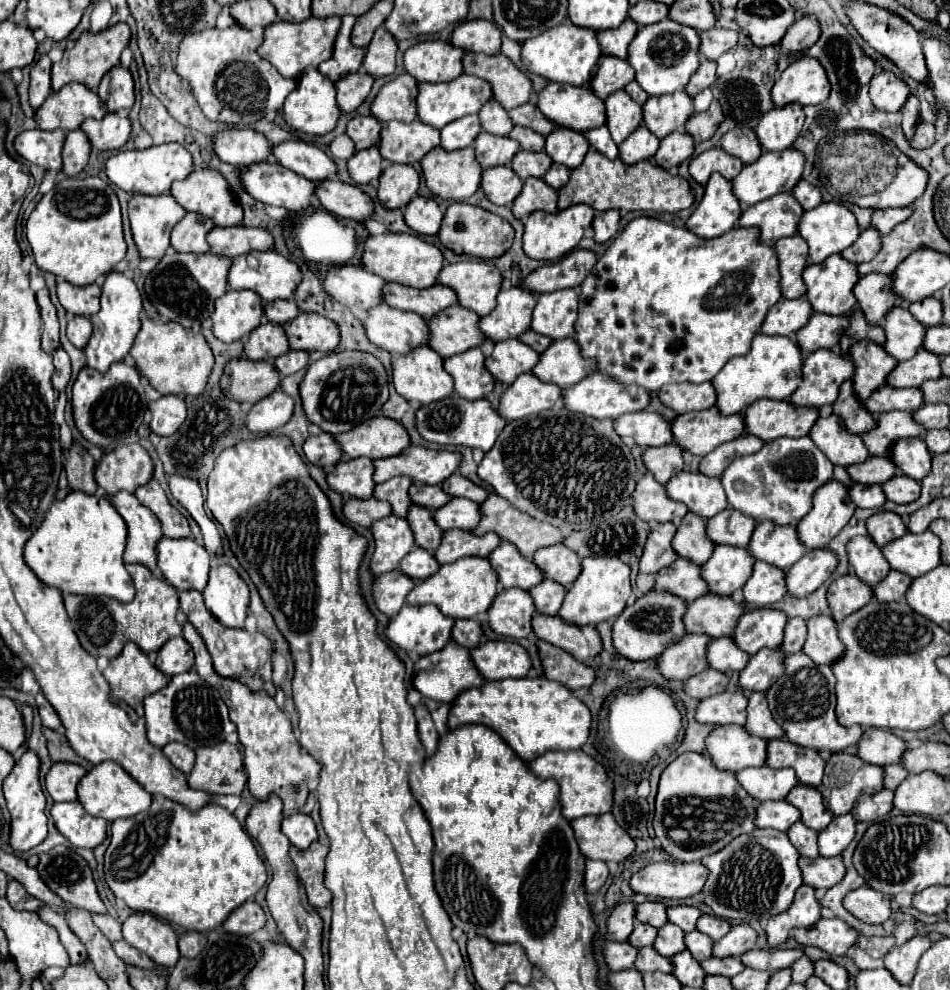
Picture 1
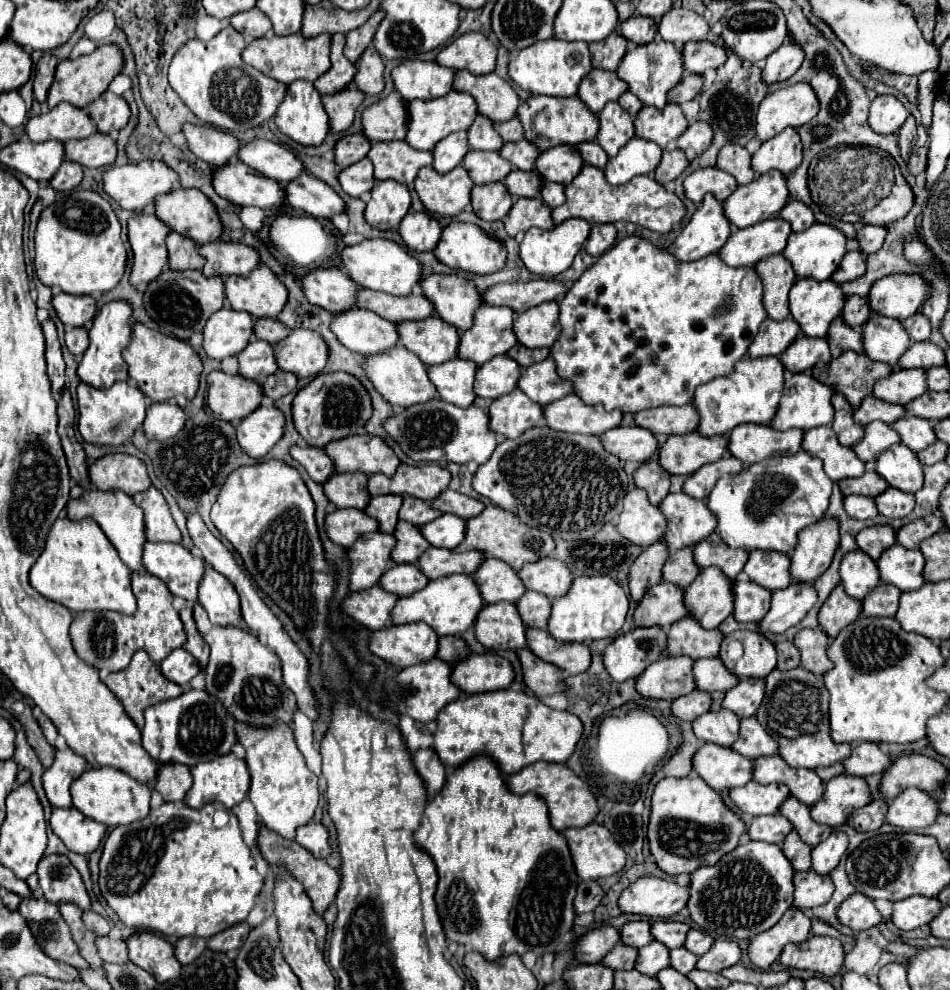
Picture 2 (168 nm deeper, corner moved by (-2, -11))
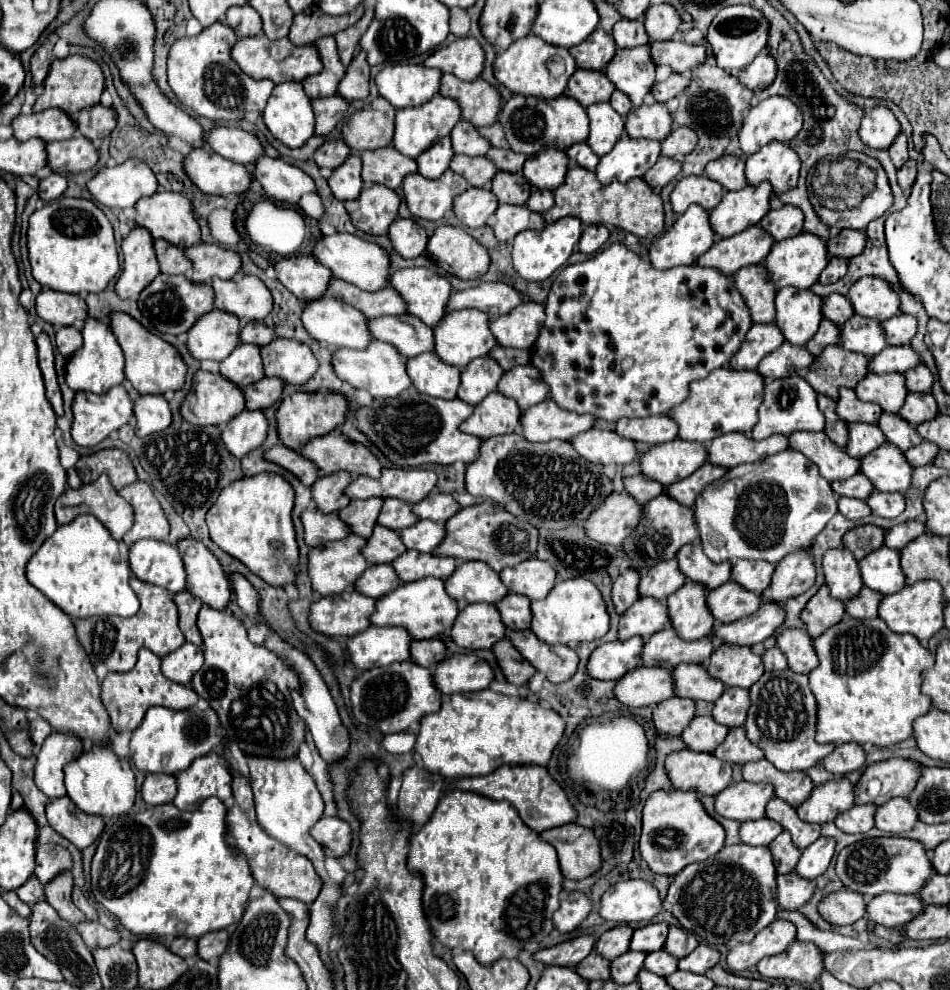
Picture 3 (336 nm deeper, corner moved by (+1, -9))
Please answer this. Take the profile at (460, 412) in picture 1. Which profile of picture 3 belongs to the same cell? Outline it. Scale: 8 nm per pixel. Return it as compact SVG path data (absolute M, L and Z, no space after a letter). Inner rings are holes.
M405 390L397 398L373 400L369 406L355 410L353 424L363 432L395 466L399 468L419 468L423 464L453 464L457 460L469 464L477 458L481 440L471 434L463 434L459 424L473 412L467 402L441 400L417 390Z

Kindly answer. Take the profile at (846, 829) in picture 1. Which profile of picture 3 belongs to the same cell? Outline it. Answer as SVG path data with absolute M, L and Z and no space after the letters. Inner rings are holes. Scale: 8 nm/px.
M817 838L811 846L807 846L803 850L795 872L801 878L815 880L817 876L821 876L827 870L829 862L833 858L833 850L835 850L835 840L833 838Z

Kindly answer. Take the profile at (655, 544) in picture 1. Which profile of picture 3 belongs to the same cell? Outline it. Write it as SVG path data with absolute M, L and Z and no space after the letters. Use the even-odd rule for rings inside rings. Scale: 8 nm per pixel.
M627 568L619 578L617 582L613 584L611 588L611 600L613 600L613 606L617 610L617 614L623 614L637 598L637 582L639 582L639 574L631 568Z

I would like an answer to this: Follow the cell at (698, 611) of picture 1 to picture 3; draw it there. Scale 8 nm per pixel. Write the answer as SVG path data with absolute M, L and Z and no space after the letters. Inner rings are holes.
M667 626L645 642L639 660L641 660L641 666L675 668L681 662L701 664L701 662L709 660L711 652L713 652L713 644L709 638L685 642L685 640L677 638L677 634L671 626Z

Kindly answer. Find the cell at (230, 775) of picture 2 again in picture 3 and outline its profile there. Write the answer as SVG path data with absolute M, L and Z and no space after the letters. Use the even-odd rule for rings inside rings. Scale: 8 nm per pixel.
M211 752L197 758L175 778L177 796L173 804L179 810L197 810L197 806L201 806L201 802L211 796L217 796L225 804L229 804L229 800L233 798L231 774L227 768L227 760L221 754Z

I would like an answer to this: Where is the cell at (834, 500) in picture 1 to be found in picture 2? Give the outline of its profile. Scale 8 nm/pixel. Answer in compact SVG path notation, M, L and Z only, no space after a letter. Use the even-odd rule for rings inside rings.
M824 516L820 524L812 524L812 528L804 528L800 532L800 540L796 544L796 552L792 554L790 574L798 582L814 582L832 562L836 552L836 544L840 542L840 524L836 524L836 516Z

